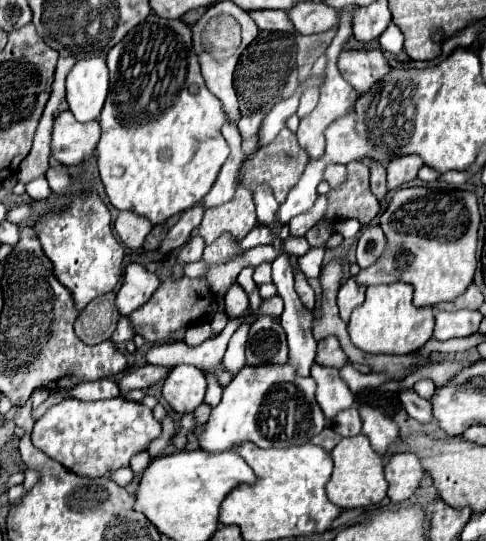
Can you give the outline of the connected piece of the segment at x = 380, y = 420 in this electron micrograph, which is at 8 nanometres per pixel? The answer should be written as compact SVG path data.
M368 405L360 407L360 417L362 417L362 433L368 435L372 449L382 455L388 457L388 449L392 443L396 443L400 439L400 429L398 425L386 417L384 413L380 413L378 409L372 409Z

